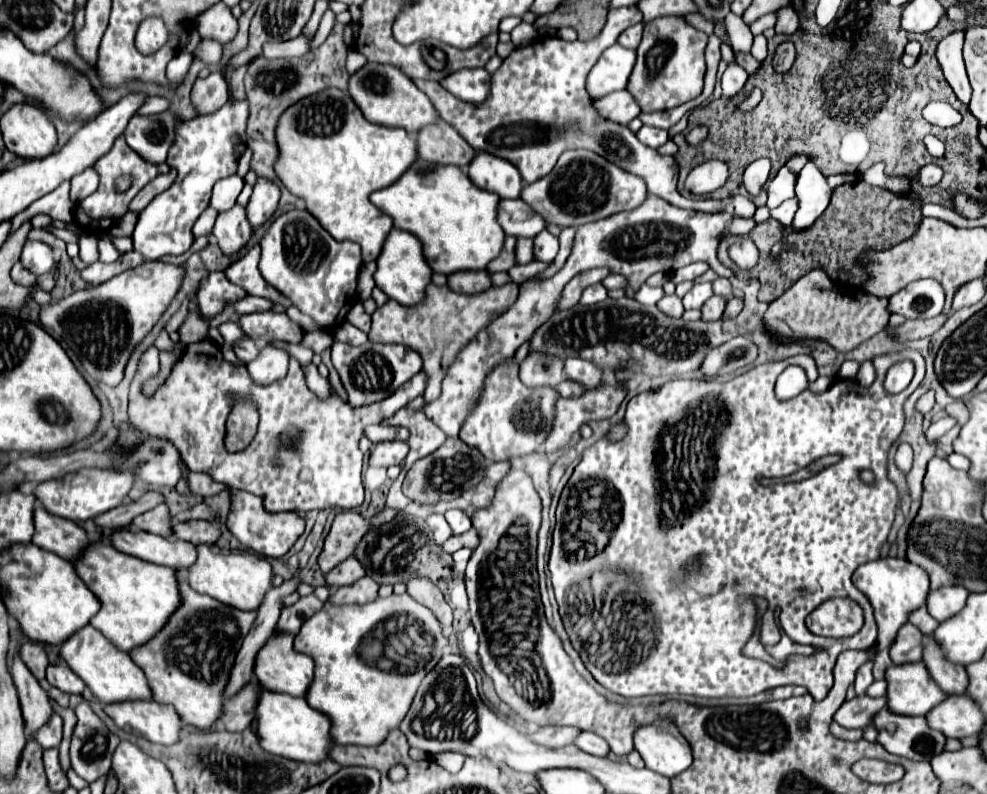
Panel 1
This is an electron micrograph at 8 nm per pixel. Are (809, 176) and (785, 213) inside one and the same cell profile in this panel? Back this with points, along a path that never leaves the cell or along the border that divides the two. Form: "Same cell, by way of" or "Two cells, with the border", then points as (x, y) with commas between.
Two cells, with the border (790, 228), (792, 221), (794, 220), (796, 211), (798, 210), (798, 200), (795, 196)

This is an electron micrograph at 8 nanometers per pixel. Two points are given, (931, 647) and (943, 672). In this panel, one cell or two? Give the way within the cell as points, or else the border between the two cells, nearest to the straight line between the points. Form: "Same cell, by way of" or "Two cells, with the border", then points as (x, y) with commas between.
Same cell, by way of (932, 661)

